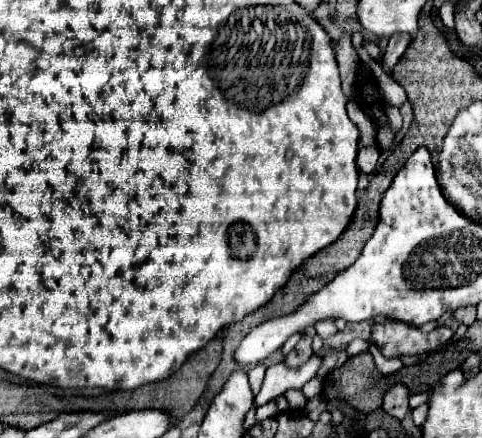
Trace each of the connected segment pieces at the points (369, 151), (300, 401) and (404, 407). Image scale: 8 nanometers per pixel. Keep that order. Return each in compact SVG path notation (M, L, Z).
M367 146L367 148L359 148L359 156L357 156L357 166L363 170L363 172L373 172L375 170L375 164L379 160L379 154L381 150L377 146Z
M287 390L283 396L287 398L287 402L289 402L289 406L291 406L293 410L301 410L301 408L305 406L305 402L307 402L307 398L303 396L301 390Z
M393 384L383 398L383 410L387 414L403 420L403 416L409 410L409 390L403 384Z

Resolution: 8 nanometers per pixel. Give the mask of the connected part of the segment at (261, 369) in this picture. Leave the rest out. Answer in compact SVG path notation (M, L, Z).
M259 364L259 366L251 368L247 376L249 376L251 390L253 390L253 392L259 392L259 388L261 388L261 384L263 384L263 376L265 376L265 366L263 366L263 364Z

